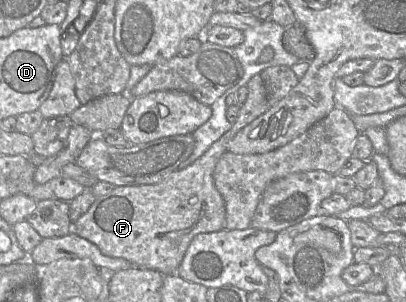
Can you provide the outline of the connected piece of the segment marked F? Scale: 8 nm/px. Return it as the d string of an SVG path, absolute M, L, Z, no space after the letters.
M260 74L248 81L247 90L247 99L240 106L232 128L196 161L170 173L157 184L115 186L108 194L96 197L88 211L73 223L73 232L94 243L105 256L126 259L133 267L156 270L163 276L177 275L196 235L225 229L226 208L214 183L215 166L227 151L228 142L269 108Z

